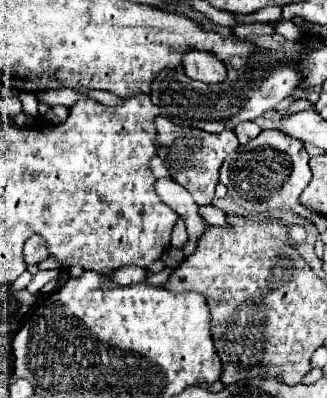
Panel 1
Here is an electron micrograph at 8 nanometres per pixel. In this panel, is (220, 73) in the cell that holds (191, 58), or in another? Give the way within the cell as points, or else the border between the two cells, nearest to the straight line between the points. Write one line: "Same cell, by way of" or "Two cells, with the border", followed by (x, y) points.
Same cell, by way of (202, 59)

